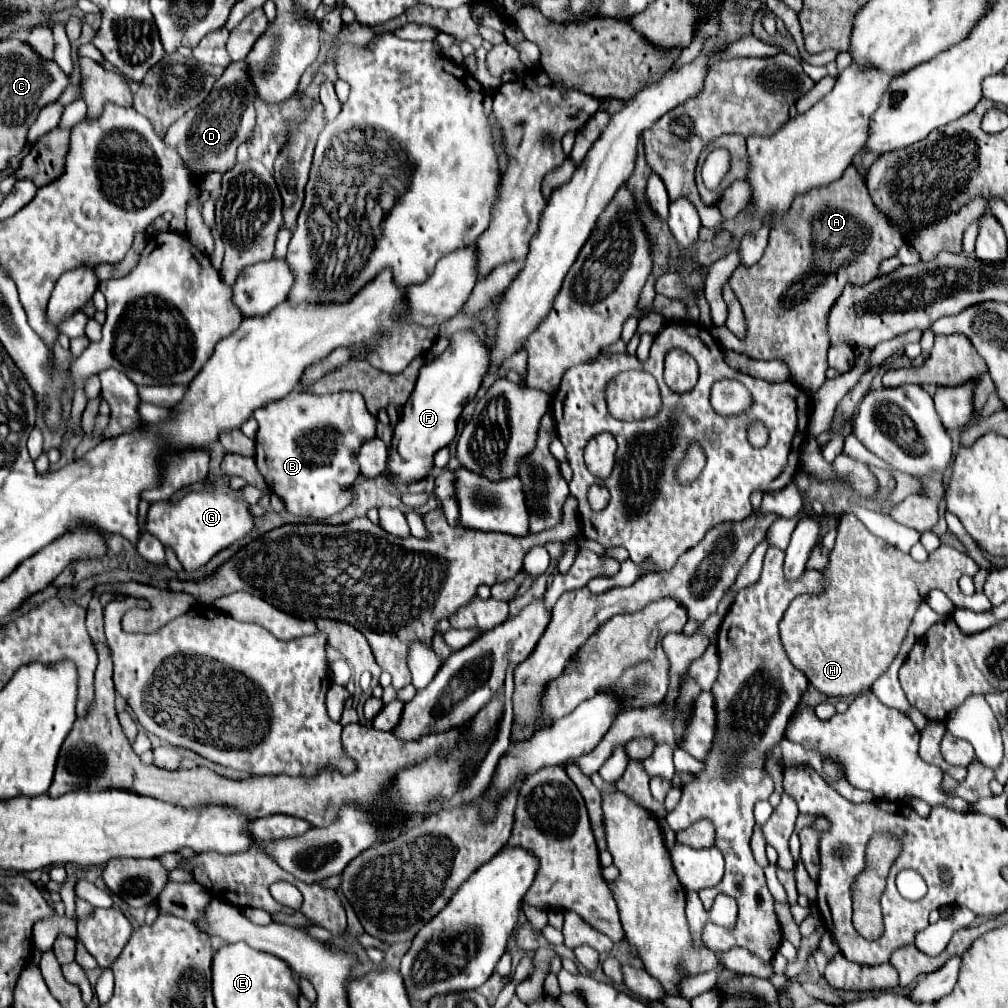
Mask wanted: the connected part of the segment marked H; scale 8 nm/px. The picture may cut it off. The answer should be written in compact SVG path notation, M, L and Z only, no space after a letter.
M845 513L839 518L836 544L829 555L829 563L821 571L823 577L827 579L827 587L819 595L805 593L793 599L793 603L789 605L789 609L785 611L779 623L781 643L791 663L805 673L805 677L815 689L823 691L825 695L845 697L845 695L865 693L871 689L873 681L881 677L891 665L891 661L895 659L901 639L905 637L907 625L911 623L911 617L917 605L927 597L929 591L941 589L955 603L955 607L967 607L977 613L987 613L993 609L991 601L985 595L965 597L959 591L959 585L957 585L959 577L963 575L973 577L977 571L979 571L979 565L967 553L961 553L949 545L941 545L939 549L929 553L927 561L917 563L911 555L901 553L899 549L885 543L881 537L873 535L853 513Z

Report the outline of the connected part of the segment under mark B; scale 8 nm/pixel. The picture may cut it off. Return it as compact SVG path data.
M339 391L339 393L325 393L325 395L313 395L313 393L291 393L287 397L283 397L279 403L271 403L271 407L263 407L259 411L255 411L253 415L259 423L259 431L257 431L257 469L259 473L265 477L269 489L285 503L285 509L293 515L301 515L301 517L313 517L313 519L327 519L329 515L339 513L343 507L347 507L351 503L351 491L349 487L353 485L355 477L359 475L359 461L357 461L357 453L361 449L363 443L371 441L373 437L377 437L377 417L367 409L365 399L359 391Z

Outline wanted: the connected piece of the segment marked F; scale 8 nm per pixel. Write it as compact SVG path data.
M483 329L477 331L459 331L451 337L451 345L449 349L439 355L435 361L431 361L429 365L423 365L417 377L417 385L409 397L409 401L403 405L401 415L397 425L393 427L393 439L391 439L391 447L389 447L389 459L387 459L387 467L389 467L389 481L393 485L411 485L417 483L425 477L431 475L433 471L433 455L449 445L455 435L457 435L457 419L463 411L463 403L469 403L483 379L483 371L487 371L487 347L483 343Z

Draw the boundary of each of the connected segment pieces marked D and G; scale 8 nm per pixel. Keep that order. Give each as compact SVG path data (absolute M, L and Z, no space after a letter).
M247 59L231 63L223 75L215 81L213 89L199 107L189 109L181 119L177 119L165 133L165 143L175 147L185 159L187 167L191 165L193 175L205 175L211 171L227 171L235 165L235 151L245 143L255 125L255 103L257 89L249 77Z
M217 481L217 483L211 483L209 489L205 489L201 493L197 493L197 491L187 493L179 503L171 503L171 501L153 503L147 513L145 529L151 531L163 545L173 547L173 551L177 553L177 559L181 561L181 565L185 569L197 569L199 565L207 563L217 551L221 551L223 547L231 545L237 539L241 539L245 533L249 533L253 529L253 523L255 523L253 515L249 513L249 505L241 497L241 491L233 491L227 485L223 485L221 481Z

